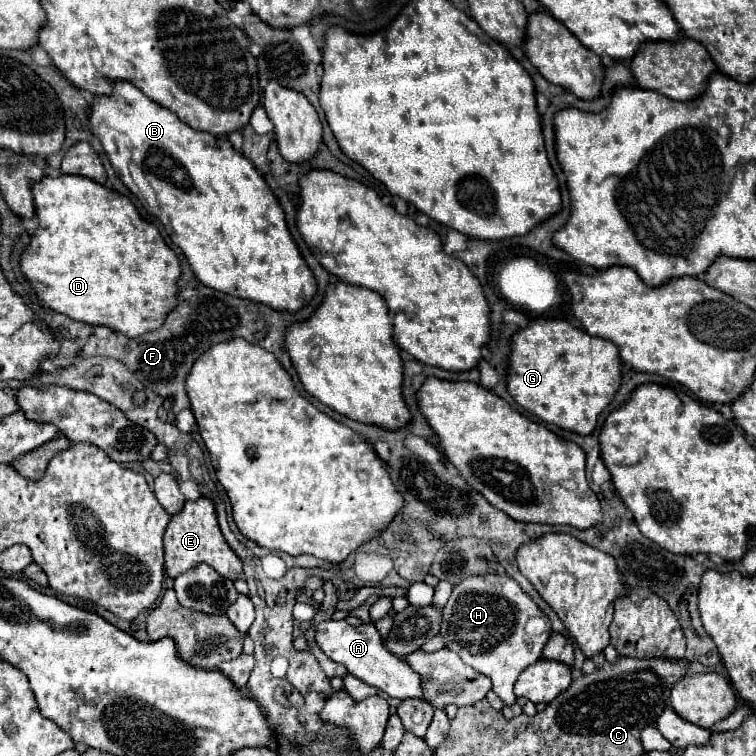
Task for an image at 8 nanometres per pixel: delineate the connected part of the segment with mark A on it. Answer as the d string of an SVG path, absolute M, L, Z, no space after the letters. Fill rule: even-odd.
M332 620L332 622L322 622L316 626L316 644L320 650L332 658L334 662L342 664L348 668L350 674L360 678L362 682L386 692L392 698L404 700L404 698L424 698L422 692L422 676L412 670L412 666L400 658L390 654L380 638L378 630L374 624L362 624L362 626L350 626L346 620Z

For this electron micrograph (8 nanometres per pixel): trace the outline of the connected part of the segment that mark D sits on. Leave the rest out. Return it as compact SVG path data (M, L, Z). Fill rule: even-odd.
M46 176L32 188L32 192L40 226L34 232L28 250L22 254L20 268L38 298L48 308L72 320L92 326L108 326L128 338L158 330L166 316L178 306L176 282L180 278L180 258L164 242L158 228L144 220L126 196L82 176Z

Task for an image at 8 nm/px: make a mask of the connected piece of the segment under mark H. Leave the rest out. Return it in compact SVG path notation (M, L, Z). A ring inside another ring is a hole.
M470 576L452 588L452 596L442 610L440 636L444 638L446 648L492 678L492 690L508 706L516 702L512 692L516 678L526 666L542 658L550 634L550 618L510 576Z

